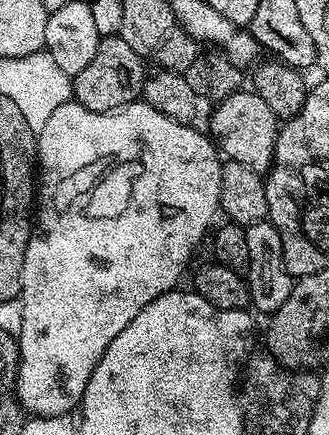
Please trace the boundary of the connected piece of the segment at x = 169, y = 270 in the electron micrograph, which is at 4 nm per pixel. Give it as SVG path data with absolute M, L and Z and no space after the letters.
M69 101L58 105L54 114L42 125L36 136L36 157L38 160L38 210L34 215L34 231L26 245L26 257L22 265L20 294L22 303L22 327L18 336L20 344L20 368L16 374L16 395L20 406L32 417L45 415L68 415L79 408L86 393L86 385L110 341L158 297L173 290L184 275L196 246L204 239L204 234L213 226L212 218L220 211L220 169L221 156L215 142L203 130L195 131L195 126L179 123L154 109L149 103L137 101L121 107L119 111L94 113L81 103Z

